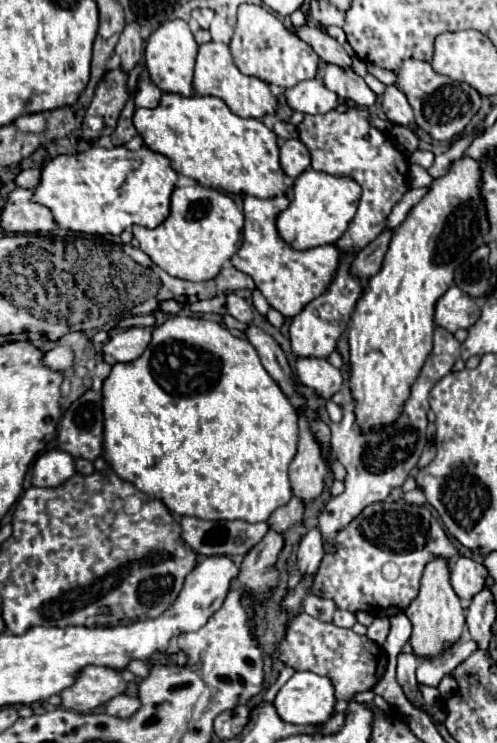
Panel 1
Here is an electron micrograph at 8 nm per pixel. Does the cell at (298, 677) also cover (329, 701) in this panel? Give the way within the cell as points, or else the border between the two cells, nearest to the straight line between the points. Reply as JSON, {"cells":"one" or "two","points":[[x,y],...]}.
{"cells":"one","points":[[322,684]]}

